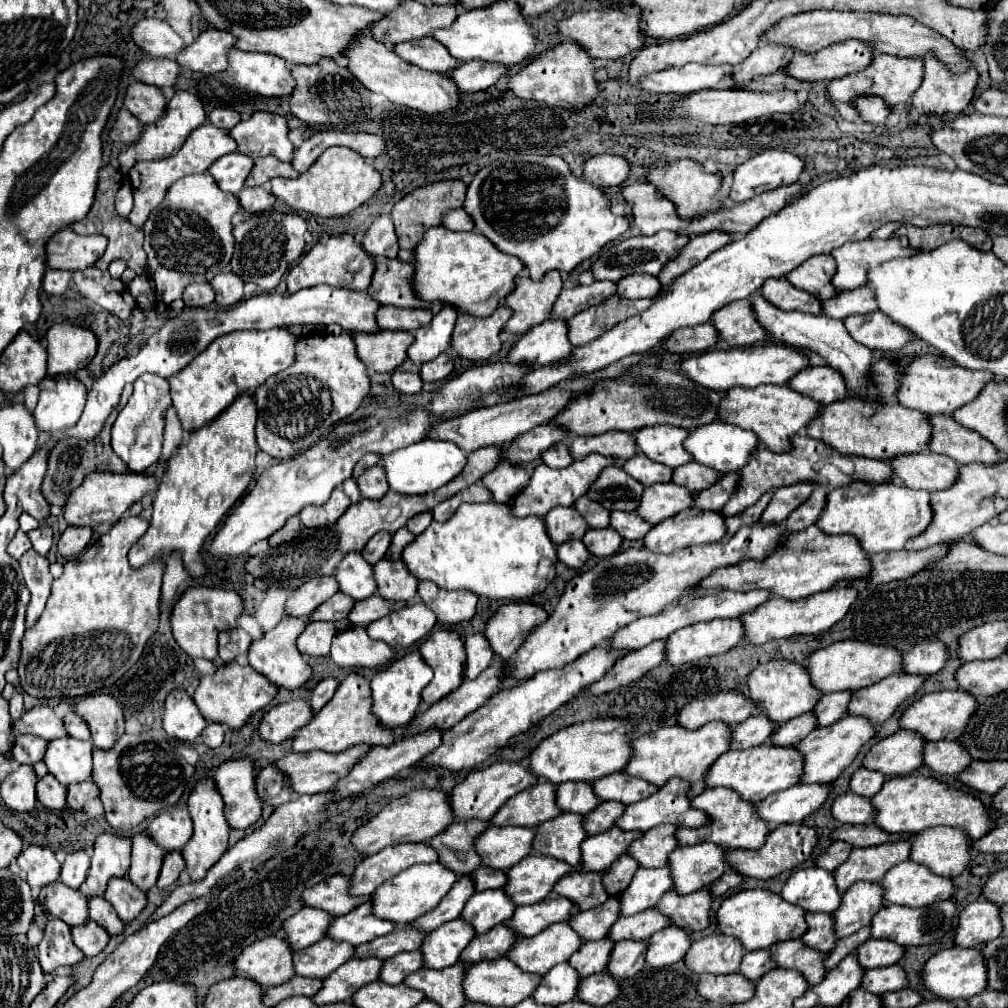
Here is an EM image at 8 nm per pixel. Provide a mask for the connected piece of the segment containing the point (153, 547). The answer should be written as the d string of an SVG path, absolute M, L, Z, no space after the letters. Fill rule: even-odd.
M243 392L221 416L187 434L187 440L177 448L161 476L149 530L129 550L133 568L143 566L157 556L163 556L165 560L173 550L179 550L189 576L205 574L199 550L229 508L243 496L255 474L255 420L255 400L249 392Z

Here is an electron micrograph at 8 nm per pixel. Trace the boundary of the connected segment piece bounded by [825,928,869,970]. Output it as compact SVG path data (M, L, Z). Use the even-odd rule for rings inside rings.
M861 928L859 932L847 936L847 938L841 938L835 942L833 950L825 956L825 968L831 970L835 968L835 964L839 964L847 954L851 954L859 944L863 944L865 940L869 940L869 928Z

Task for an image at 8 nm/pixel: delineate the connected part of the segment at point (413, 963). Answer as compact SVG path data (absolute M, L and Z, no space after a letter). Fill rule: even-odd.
M399 952L387 960L383 960L379 980L385 984L401 984L409 972L415 972L423 966L419 952Z

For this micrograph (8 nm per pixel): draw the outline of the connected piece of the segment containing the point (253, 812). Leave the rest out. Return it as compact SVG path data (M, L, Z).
M249 756L223 762L215 772L215 784L225 800L225 818L231 828L245 830L263 814L263 800L257 794L257 766Z

